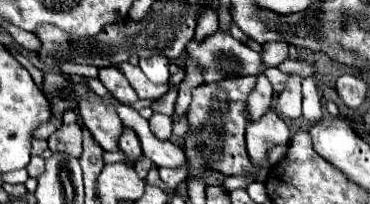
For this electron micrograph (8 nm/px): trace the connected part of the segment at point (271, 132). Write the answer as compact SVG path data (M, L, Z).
M271 108L263 118L247 124L247 152L257 164L269 166L267 148L271 148L271 144L287 144L289 138L291 134L287 124Z

